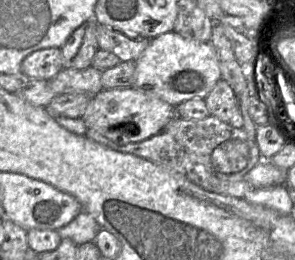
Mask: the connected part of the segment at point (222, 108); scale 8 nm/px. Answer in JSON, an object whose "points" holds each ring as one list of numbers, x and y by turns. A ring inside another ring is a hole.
{"points":[[220,79,215,84,205,97,205,102,210,115,233,127,243,127,243,118,237,106,235,93,225,80]]}

